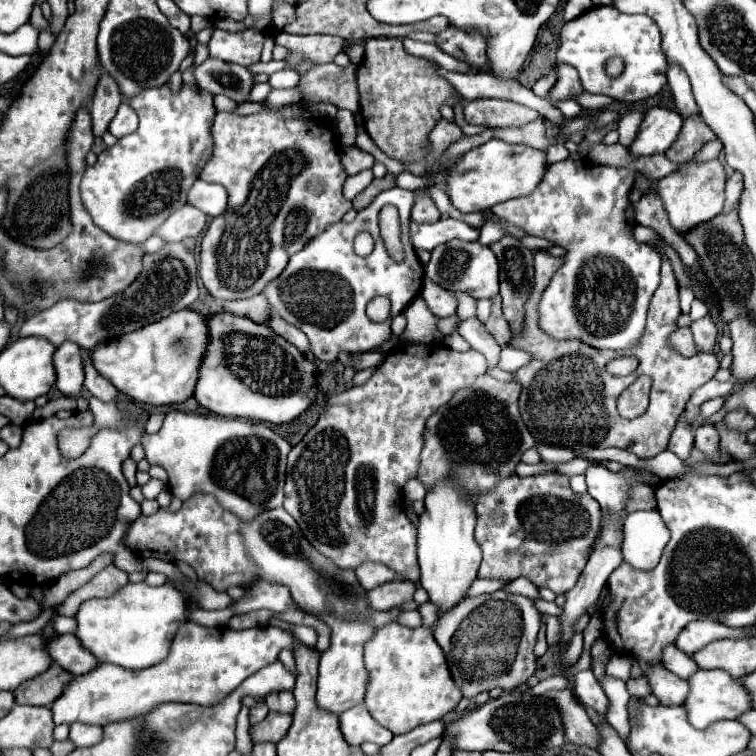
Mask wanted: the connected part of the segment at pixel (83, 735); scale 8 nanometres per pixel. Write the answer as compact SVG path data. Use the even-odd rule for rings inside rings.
M73 722L73 724L71 724L71 734L69 734L69 738L75 742L77 748L97 744L97 742L101 740L101 736L103 736L103 728L99 728L99 726L81 724L81 722Z

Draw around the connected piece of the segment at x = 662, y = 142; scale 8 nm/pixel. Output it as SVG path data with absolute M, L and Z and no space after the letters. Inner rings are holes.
M651 108L639 126L637 138L629 146L631 156L647 156L665 152L677 138L683 118L673 108Z

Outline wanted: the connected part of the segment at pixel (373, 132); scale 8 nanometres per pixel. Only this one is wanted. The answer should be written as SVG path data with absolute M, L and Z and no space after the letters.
M373 38L365 42L365 58L357 68L357 84L363 126L377 148L395 160L419 160L425 152L429 128L441 120L439 106L453 106L461 100L457 90L437 76L433 64L407 54L399 38Z

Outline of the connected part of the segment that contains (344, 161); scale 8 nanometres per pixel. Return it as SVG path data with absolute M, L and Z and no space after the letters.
M341 146L339 160L341 160L341 166L347 174L357 174L365 168L371 168L375 162L375 158L371 154L359 150L357 146Z

